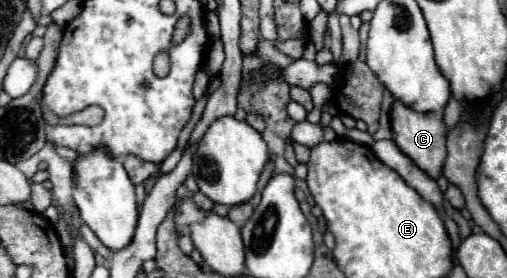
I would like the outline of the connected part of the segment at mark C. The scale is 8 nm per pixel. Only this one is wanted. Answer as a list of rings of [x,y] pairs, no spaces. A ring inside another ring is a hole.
[[[395,100],[393,108],[391,108],[391,130],[393,130],[393,140],[397,142],[397,146],[421,168],[425,170],[431,178],[437,178],[443,170],[443,162],[445,162],[445,138],[447,138],[447,126],[443,122],[441,116],[437,114],[423,114],[417,110],[411,110],[409,106],[405,106],[403,102]]]

